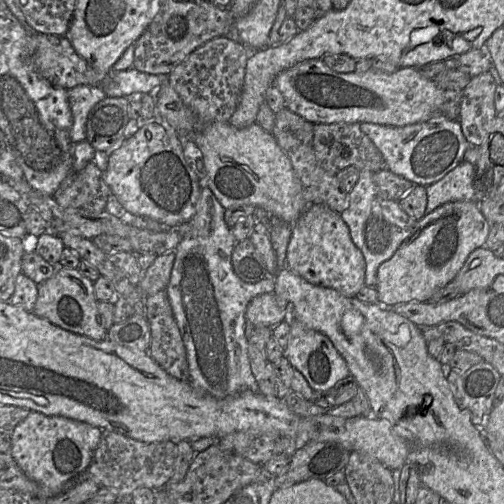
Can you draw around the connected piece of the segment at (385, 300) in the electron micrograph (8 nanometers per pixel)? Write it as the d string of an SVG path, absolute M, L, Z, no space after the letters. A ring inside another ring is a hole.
M472 201L445 203L421 218L413 235L377 269L378 304L393 306L410 301L428 302L434 292L451 282L469 254L484 247L491 224Z

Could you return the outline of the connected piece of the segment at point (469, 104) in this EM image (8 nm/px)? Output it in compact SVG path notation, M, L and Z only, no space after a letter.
M489 72L471 78L462 91L459 122L471 146L480 146L487 137L497 112L494 107L496 83Z

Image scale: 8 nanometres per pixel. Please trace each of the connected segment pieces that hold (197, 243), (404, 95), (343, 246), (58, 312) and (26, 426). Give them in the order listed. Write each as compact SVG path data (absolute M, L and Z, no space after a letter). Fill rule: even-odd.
M207 186L202 187L196 213L186 224L175 228L183 237L174 250L175 259L166 287L172 313L186 350L189 382L196 389L217 399L245 390L259 392L247 352L248 339L244 333L245 313L247 305L255 296L272 293L275 287L275 274L270 274L256 283L246 283L235 274L231 264L231 254L237 240L224 221L224 212L225 208L221 206L212 191Z
M308 59L302 62L299 62L280 72L274 80L274 85L279 89L285 99L285 106L290 111L294 112L295 114L301 116L305 120L311 122L312 124L322 123L322 124L331 124L331 123L374 123L380 124L385 126L396 126L402 127L406 125L426 122L434 115L442 115L441 114L441 106L444 103L444 90L451 90L451 89L441 89L439 88L436 83L432 79L428 79L424 77L417 68L415 67L404 67L400 68L392 73L385 73L379 70L370 68L364 73L338 73L330 68L328 68L322 59Z
M319 203L309 204L293 224L286 251L286 266L309 283L332 288L347 297L354 297L365 285L365 260L360 249L353 243L347 225L339 213Z
M56 266L53 276L37 284L37 299L31 312L64 330L101 341L106 338L106 330L99 323L97 301L93 282L77 268Z
M31 410L10 432L11 454L25 475L40 486L40 499L47 499L76 484L91 462L100 435L100 428L85 422Z

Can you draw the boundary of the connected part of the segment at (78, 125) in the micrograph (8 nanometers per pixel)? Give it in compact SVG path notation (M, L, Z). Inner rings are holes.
M77 85L67 90L73 123L70 139L73 143L86 140L86 121L90 110L106 96L100 86Z

